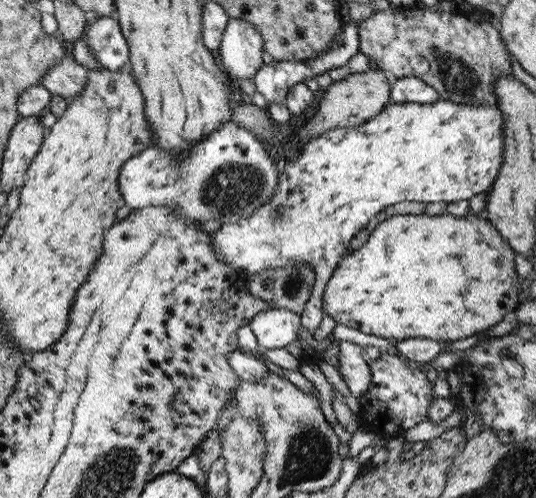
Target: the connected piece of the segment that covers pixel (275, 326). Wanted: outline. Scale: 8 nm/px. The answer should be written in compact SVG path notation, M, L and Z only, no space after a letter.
M278 308L259 312L249 325L262 350L288 346L298 339L298 332L302 328L301 315L290 309Z

